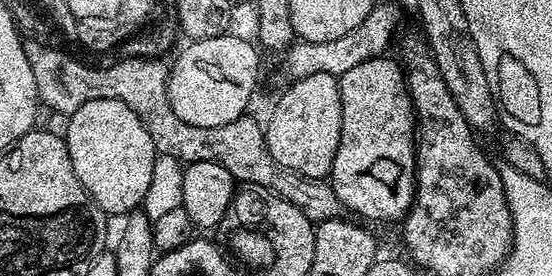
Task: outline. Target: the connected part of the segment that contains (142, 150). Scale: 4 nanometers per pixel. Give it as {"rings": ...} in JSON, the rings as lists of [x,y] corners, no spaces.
{"rings":[[[102,98],[78,106],[67,120],[68,157],[90,199],[112,218],[123,218],[137,211],[143,205],[146,190],[150,190],[150,174],[158,155],[138,114],[122,102]]]}

